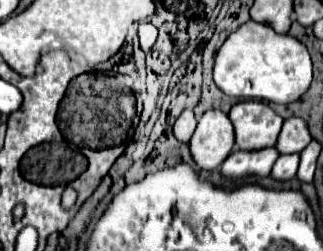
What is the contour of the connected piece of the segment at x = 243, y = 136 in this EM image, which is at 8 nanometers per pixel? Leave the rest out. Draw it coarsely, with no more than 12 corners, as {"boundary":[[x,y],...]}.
{"boundary":[[263,101],[231,107],[237,149],[277,143],[283,119]]}

